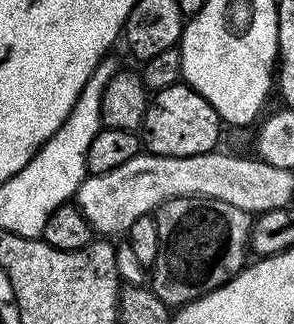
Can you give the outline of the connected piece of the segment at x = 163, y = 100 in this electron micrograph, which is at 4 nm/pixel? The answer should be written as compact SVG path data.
M177 84L151 95L142 127L142 146L158 156L198 156L210 154L220 142L222 123L218 112L192 86Z

